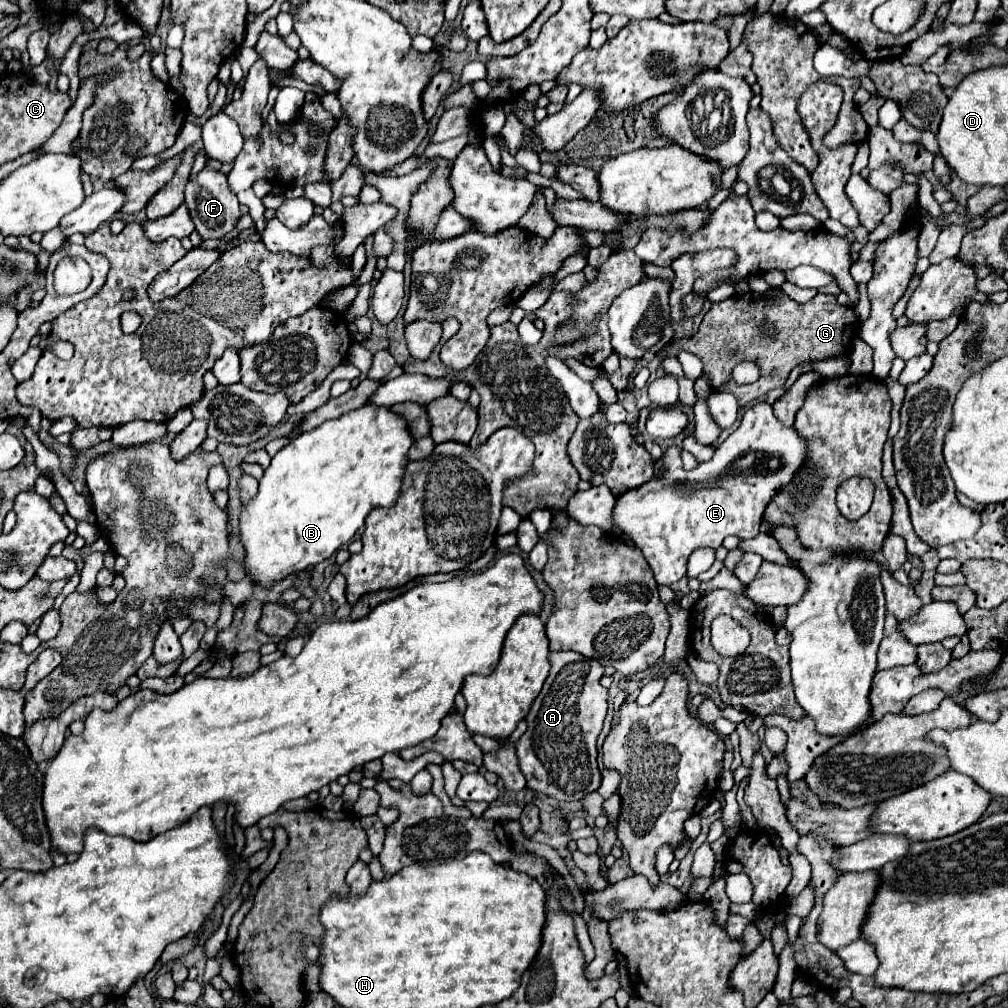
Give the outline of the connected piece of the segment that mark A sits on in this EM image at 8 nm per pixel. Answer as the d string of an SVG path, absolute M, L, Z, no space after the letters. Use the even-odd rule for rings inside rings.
M551 652L549 656L551 672L543 684L541 694L533 702L527 720L527 732L517 742L517 758L523 776L527 778L527 788L553 796L563 802L581 800L587 794L599 790L601 772L597 764L597 736L601 732L603 720L607 716L607 690L599 684L603 676L603 666L597 660L589 660L577 652Z

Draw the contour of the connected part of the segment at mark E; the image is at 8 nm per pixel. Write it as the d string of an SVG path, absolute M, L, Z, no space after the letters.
M759 402L745 410L739 428L715 450L715 456L695 470L683 470L681 454L677 446L667 446L661 456L661 474L649 482L627 490L615 502L611 524L629 534L637 548L641 548L647 564L653 570L657 584L671 586L687 574L687 560L697 548L719 548L725 536L739 536L741 540L755 538L761 530L761 514L777 488L785 486L799 470L805 458L805 442L793 428L783 426L767 402Z

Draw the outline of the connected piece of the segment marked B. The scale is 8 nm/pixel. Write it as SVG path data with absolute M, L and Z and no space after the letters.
M365 404L339 418L323 422L311 432L291 438L289 446L279 450L271 466L265 470L259 492L253 502L243 506L241 514L241 540L245 546L245 570L261 586L315 566L345 546L353 534L365 524L367 514L381 506L389 508L401 498L403 474L409 464L409 450L415 438L409 430L405 416L385 406Z

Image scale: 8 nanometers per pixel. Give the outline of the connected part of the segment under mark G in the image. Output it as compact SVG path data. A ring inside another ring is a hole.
M781 290L769 294L747 292L741 296L733 296L721 304L713 304L711 310L705 314L697 334L669 342L657 352L657 356L679 356L681 350L699 356L703 362L703 372L711 382L711 388L731 392L735 394L739 406L747 406L759 396L765 396L769 390L781 388L789 378L789 372L797 364L805 360L831 360L849 354L857 328L859 320L855 310L841 306L831 294L817 294L813 300L799 304ZM761 322L773 324L773 342L761 342L761 336L757 332L757 326ZM743 360L753 360L759 364L761 378L755 384L737 386L731 380L731 370Z

